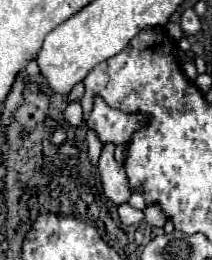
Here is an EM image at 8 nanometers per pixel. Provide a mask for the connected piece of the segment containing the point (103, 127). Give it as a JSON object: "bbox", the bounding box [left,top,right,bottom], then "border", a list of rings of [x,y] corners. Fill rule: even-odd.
{"bbox":[86,98,140,146],"border":[[[96,98],[94,110],[92,110],[86,126],[98,134],[98,138],[104,146],[106,144],[118,146],[118,144],[128,142],[128,138],[132,136],[132,130],[136,130],[136,126],[140,126],[140,122],[136,122],[136,118],[132,118],[132,114],[120,114],[120,110],[112,110],[104,104],[102,98]]]}

